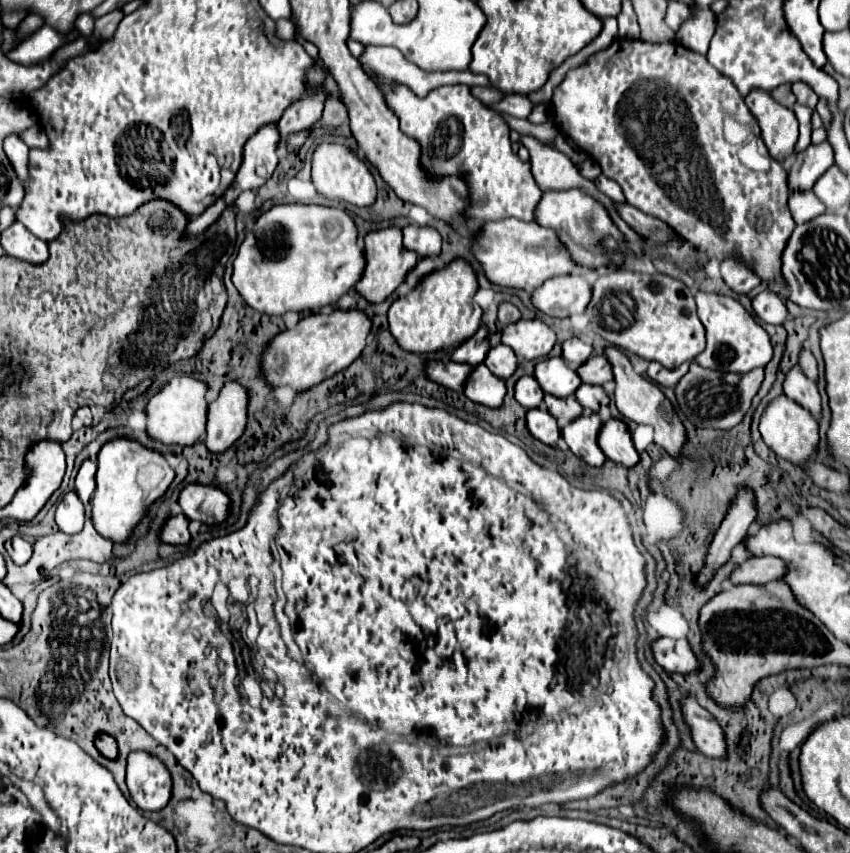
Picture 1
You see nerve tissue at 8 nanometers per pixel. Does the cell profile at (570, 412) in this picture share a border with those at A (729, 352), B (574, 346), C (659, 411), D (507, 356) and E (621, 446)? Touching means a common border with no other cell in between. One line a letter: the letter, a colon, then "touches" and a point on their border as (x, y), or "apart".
A: apart
B: apart
C: apart
D: apart
E: apart

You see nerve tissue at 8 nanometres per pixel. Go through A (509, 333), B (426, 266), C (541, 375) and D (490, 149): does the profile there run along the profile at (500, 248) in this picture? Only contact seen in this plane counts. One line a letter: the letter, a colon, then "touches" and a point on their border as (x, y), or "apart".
A: apart
B: apart
C: apart
D: touches (495, 220)

